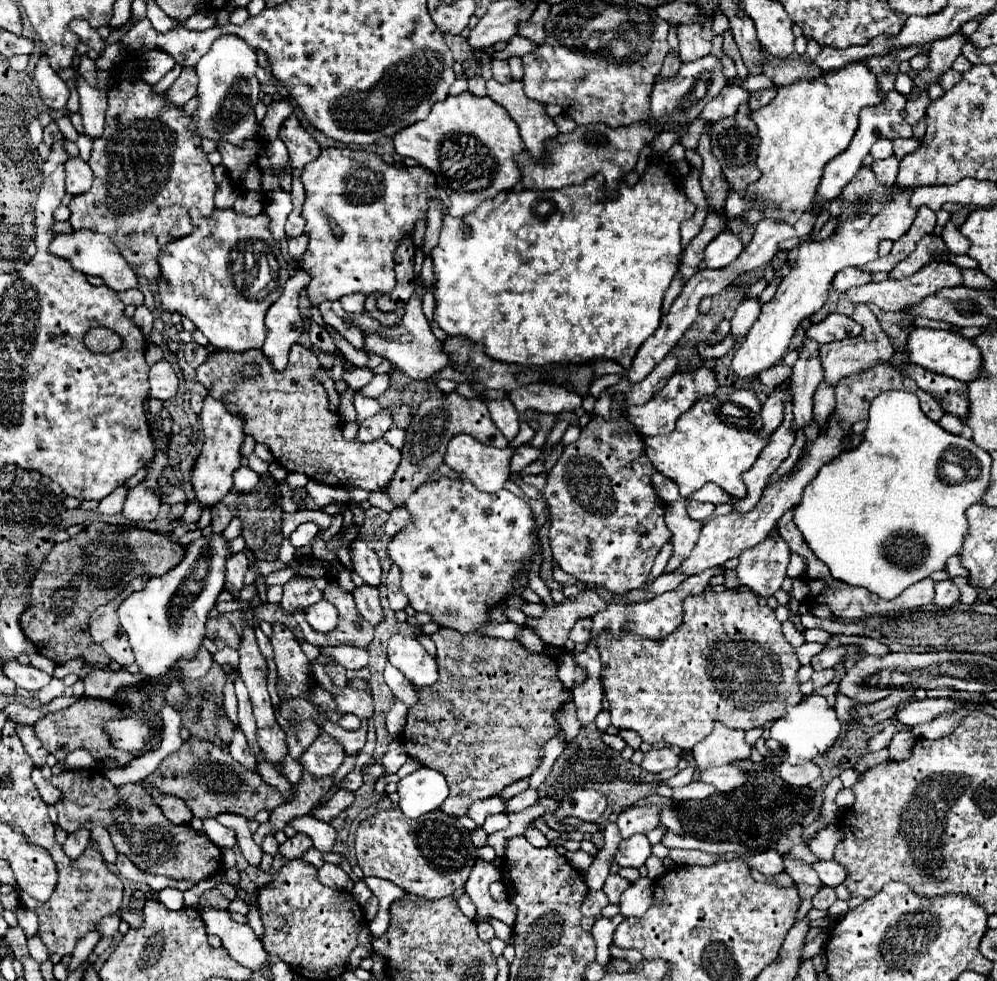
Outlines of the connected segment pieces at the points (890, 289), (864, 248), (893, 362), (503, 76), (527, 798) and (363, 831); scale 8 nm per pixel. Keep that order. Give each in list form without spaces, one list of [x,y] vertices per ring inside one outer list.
[[[933,261],[925,265],[921,271],[917,271],[915,275],[905,277],[905,279],[887,279],[883,283],[867,283],[861,287],[853,287],[847,291],[847,297],[853,303],[875,303],[883,311],[903,311],[907,307],[919,305],[925,297],[935,295],[943,287],[961,287],[961,285],[963,285],[963,279],[961,279],[961,269],[957,265]]]
[[[863,165],[861,171],[857,171],[857,175],[843,187],[839,195],[843,199],[843,209],[841,209],[841,215],[837,217],[833,235],[821,241],[799,245],[795,267],[781,281],[771,303],[761,307],[759,319],[753,323],[751,331],[743,337],[731,365],[737,377],[753,377],[763,369],[773,367],[789,349],[791,337],[797,325],[811,313],[817,313],[827,301],[827,293],[831,289],[833,277],[845,267],[851,267],[851,265],[861,267],[869,261],[875,261],[877,247],[883,239],[897,241],[909,231],[917,213],[917,209],[909,205],[911,195],[913,195],[913,189],[881,185],[875,179],[875,173],[871,167]]]
[[[903,345],[899,351],[893,353],[893,357],[891,357],[889,361],[877,361],[877,367],[863,369],[863,371],[859,371],[859,373],[855,373],[855,375],[851,375],[851,377],[845,377],[845,379],[841,379],[841,381],[837,383],[837,389],[835,389],[835,393],[837,393],[835,411],[837,411],[837,415],[841,417],[841,423],[843,423],[845,429],[849,429],[853,423],[857,423],[857,421],[861,421],[861,419],[867,419],[867,411],[869,411],[871,401],[873,401],[877,395],[881,395],[883,391],[889,391],[889,389],[901,389],[901,391],[915,393],[915,395],[919,397],[919,401],[921,401],[921,411],[923,411],[931,421],[939,421],[939,419],[943,417],[945,411],[941,409],[941,405],[939,405],[927,391],[919,389],[913,379],[901,375],[901,369],[903,369],[907,363],[911,363],[911,361],[909,361],[909,355],[907,355],[907,345]]]
[[[493,59],[493,61],[491,61],[491,69],[493,69],[493,79],[495,79],[495,81],[499,81],[499,83],[509,83],[509,81],[511,81],[507,61]]]
[[[527,789],[527,791],[515,795],[513,799],[507,801],[507,809],[505,809],[505,813],[511,813],[511,811],[523,811],[523,809],[535,805],[537,799],[539,799],[539,797],[537,797],[537,789]]]
[[[401,809],[379,811],[357,829],[357,865],[365,875],[389,879],[411,895],[425,899],[453,895],[465,885],[477,859],[477,847],[471,843],[471,835],[465,835],[457,821],[459,819],[449,817],[439,809],[429,815],[421,815],[421,819],[407,819]]]

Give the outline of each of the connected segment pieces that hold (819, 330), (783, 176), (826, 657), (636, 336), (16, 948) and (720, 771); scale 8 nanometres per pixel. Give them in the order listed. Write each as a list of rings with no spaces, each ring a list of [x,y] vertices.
[[[831,313],[821,323],[809,327],[807,337],[817,341],[819,345],[825,345],[825,343],[847,339],[847,337],[857,337],[857,335],[861,335],[861,331],[863,331],[863,327],[859,323],[855,323],[851,317]]]
[[[849,63],[841,69],[835,71],[827,71],[825,75],[817,77],[817,79],[801,79],[797,83],[791,83],[787,87],[779,87],[775,99],[761,107],[759,111],[751,113],[753,121],[759,127],[759,149],[757,149],[757,167],[763,173],[761,179],[757,183],[753,183],[743,199],[757,203],[757,201],[765,201],[767,209],[765,213],[759,211],[747,211],[743,215],[745,223],[755,225],[763,215],[767,217],[775,217],[775,219],[783,219],[783,221],[797,221],[799,215],[805,211],[805,207],[809,207],[809,203],[813,201],[813,195],[817,191],[819,179],[821,179],[821,171],[825,167],[825,163],[829,159],[833,159],[835,155],[839,155],[841,151],[845,151],[859,127],[859,111],[867,105],[873,103],[881,103],[887,97],[885,91],[879,89],[877,83],[877,75],[863,63]]]
[[[825,647],[821,653],[817,653],[817,655],[811,659],[811,667],[813,667],[815,671],[819,671],[819,669],[829,669],[829,667],[833,667],[835,663],[839,663],[841,655],[843,655],[843,647],[837,647],[837,649]]]
[[[651,165],[651,171],[643,175],[643,179],[635,187],[619,185],[617,191],[603,195],[603,179],[601,175],[587,179],[583,185],[569,185],[563,189],[525,189],[525,191],[507,191],[499,193],[493,199],[483,201],[473,213],[465,217],[443,217],[443,229],[439,235],[437,247],[431,251],[433,271],[435,271],[435,321],[449,337],[465,337],[483,347],[485,355],[503,363],[517,365],[583,365],[591,359],[611,359],[621,367],[629,369],[637,349],[643,341],[657,331],[657,323],[661,321],[661,301],[663,295],[679,269],[681,259],[681,235],[679,225],[685,219],[691,219],[695,213],[695,205],[679,191],[673,175],[667,169],[659,169]]]
[[[17,925],[17,927],[9,927],[9,931],[5,933],[3,937],[5,945],[13,949],[13,955],[15,959],[19,961],[25,961],[29,959],[29,951],[27,951],[27,937],[25,937],[25,931]]]
[[[721,765],[721,767],[713,767],[709,771],[701,771],[701,781],[715,785],[723,793],[729,793],[729,791],[735,791],[735,789],[741,789],[743,785],[747,785],[749,777],[745,771],[741,771],[735,765]]]

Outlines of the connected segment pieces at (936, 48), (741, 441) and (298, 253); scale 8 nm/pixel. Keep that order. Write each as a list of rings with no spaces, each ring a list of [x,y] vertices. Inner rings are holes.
[[[957,31],[955,35],[949,35],[945,39],[937,39],[929,53],[929,71],[921,71],[919,77],[915,77],[915,85],[911,95],[919,95],[929,87],[931,81],[939,81],[939,77],[951,69],[953,61],[961,55],[961,47],[965,45],[965,35]]]
[[[739,389],[727,397],[699,399],[679,417],[675,433],[667,437],[645,437],[645,453],[653,467],[679,485],[681,497],[689,497],[705,483],[719,485],[729,497],[743,499],[747,487],[741,475],[753,467],[769,437],[757,437],[763,427],[761,403],[753,391]]]
[[[299,235],[297,239],[289,239],[287,241],[287,245],[289,245],[289,257],[291,257],[291,261],[299,261],[301,257],[303,257],[303,253],[305,253],[305,249],[307,249],[307,239],[303,237],[303,235]]]

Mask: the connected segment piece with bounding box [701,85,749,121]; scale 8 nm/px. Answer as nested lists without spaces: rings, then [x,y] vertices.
[[[727,85],[721,91],[721,95],[713,97],[711,103],[705,105],[705,111],[701,113],[701,117],[707,121],[719,121],[725,117],[733,117],[737,113],[737,107],[743,101],[749,101],[749,91],[745,91],[739,85]]]

